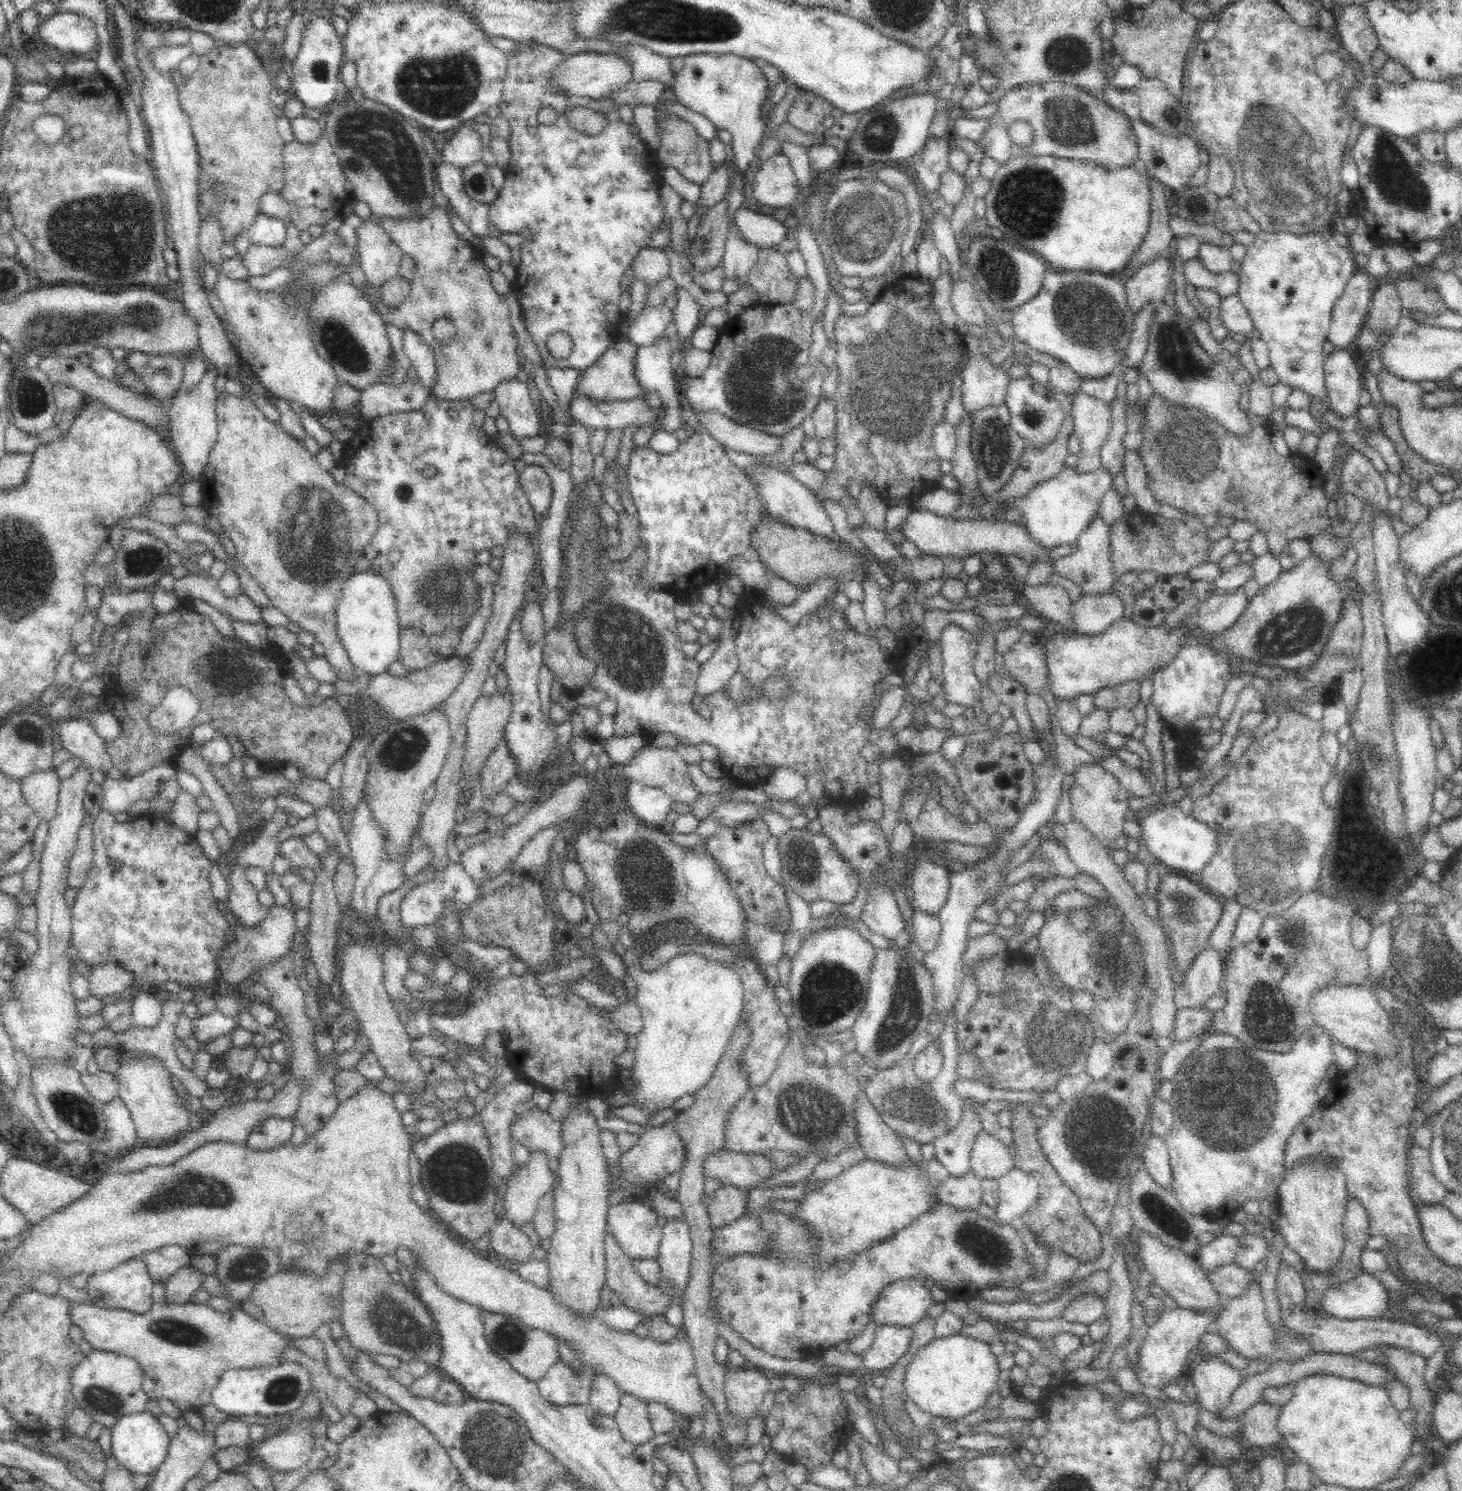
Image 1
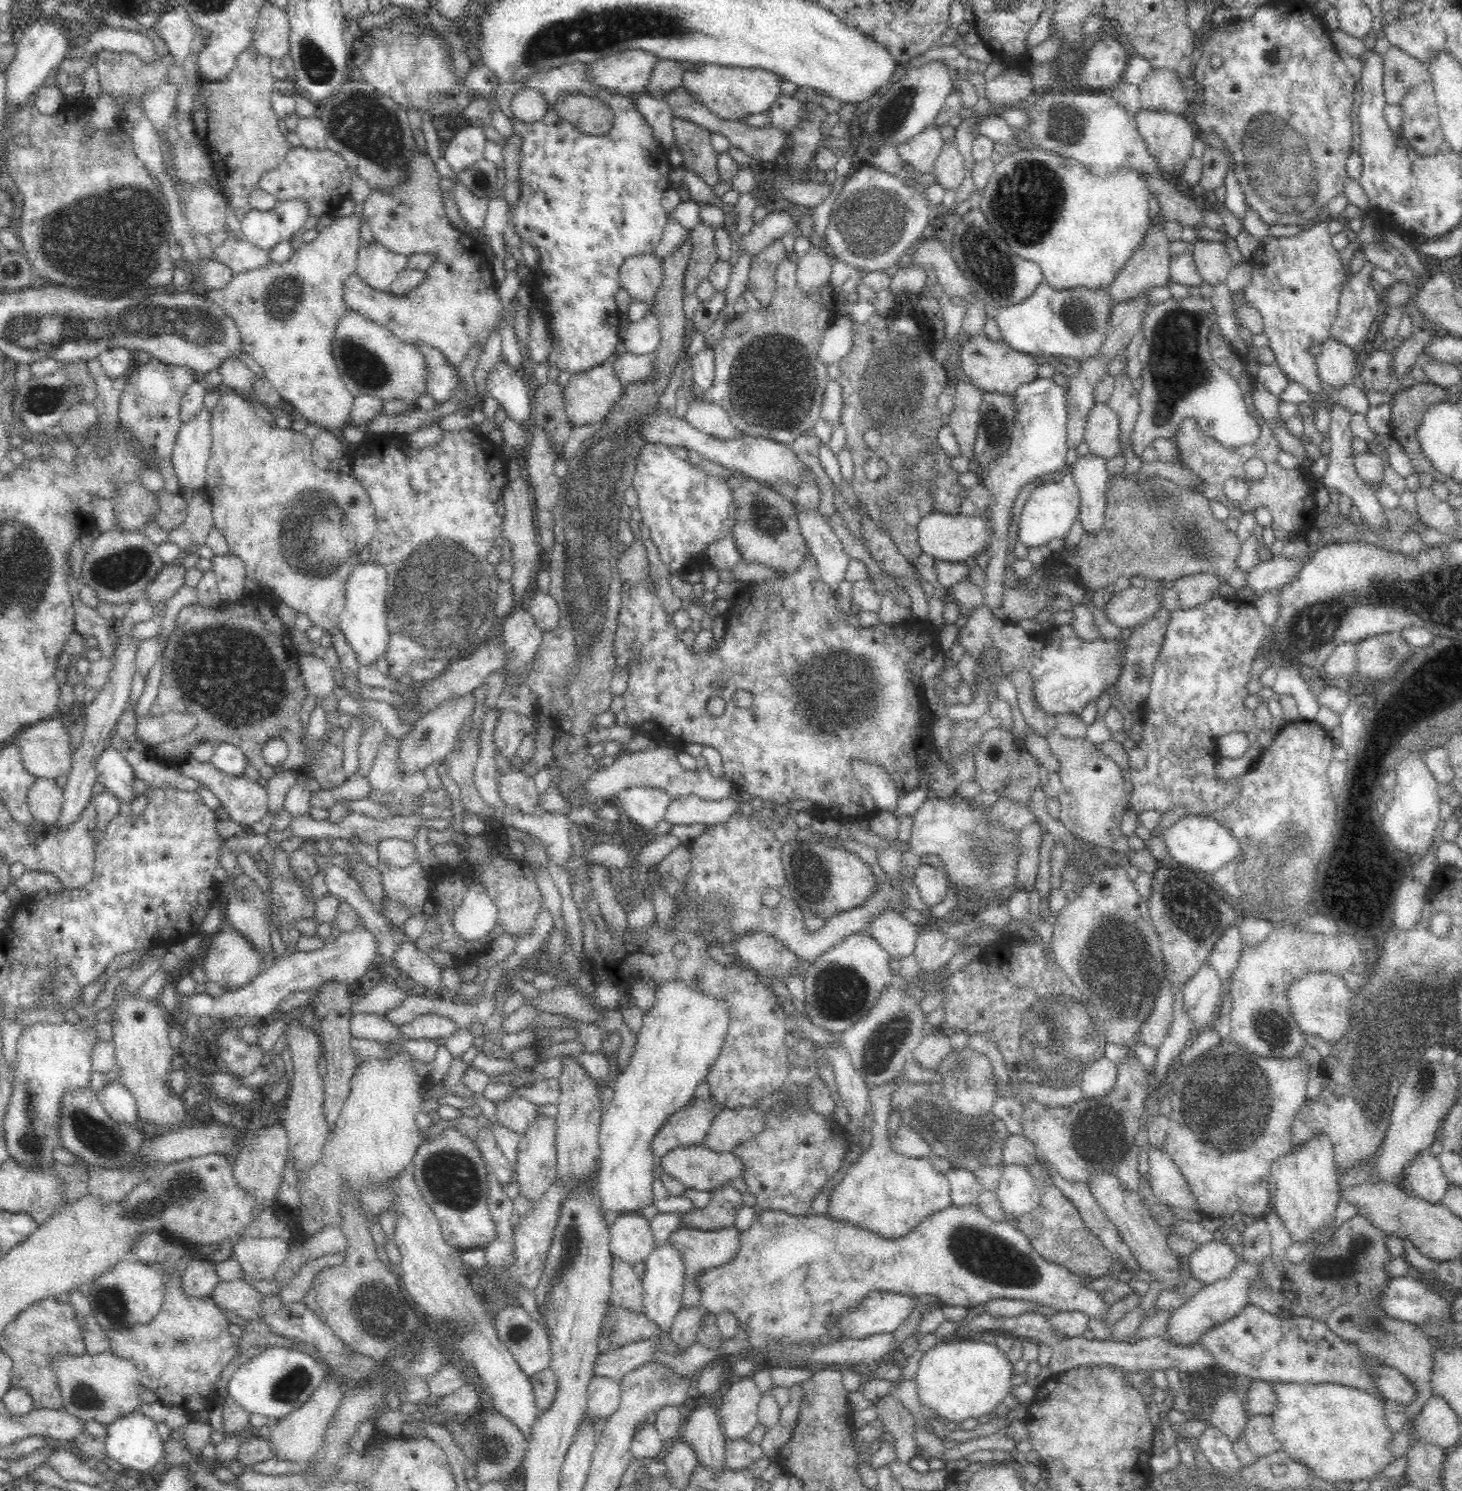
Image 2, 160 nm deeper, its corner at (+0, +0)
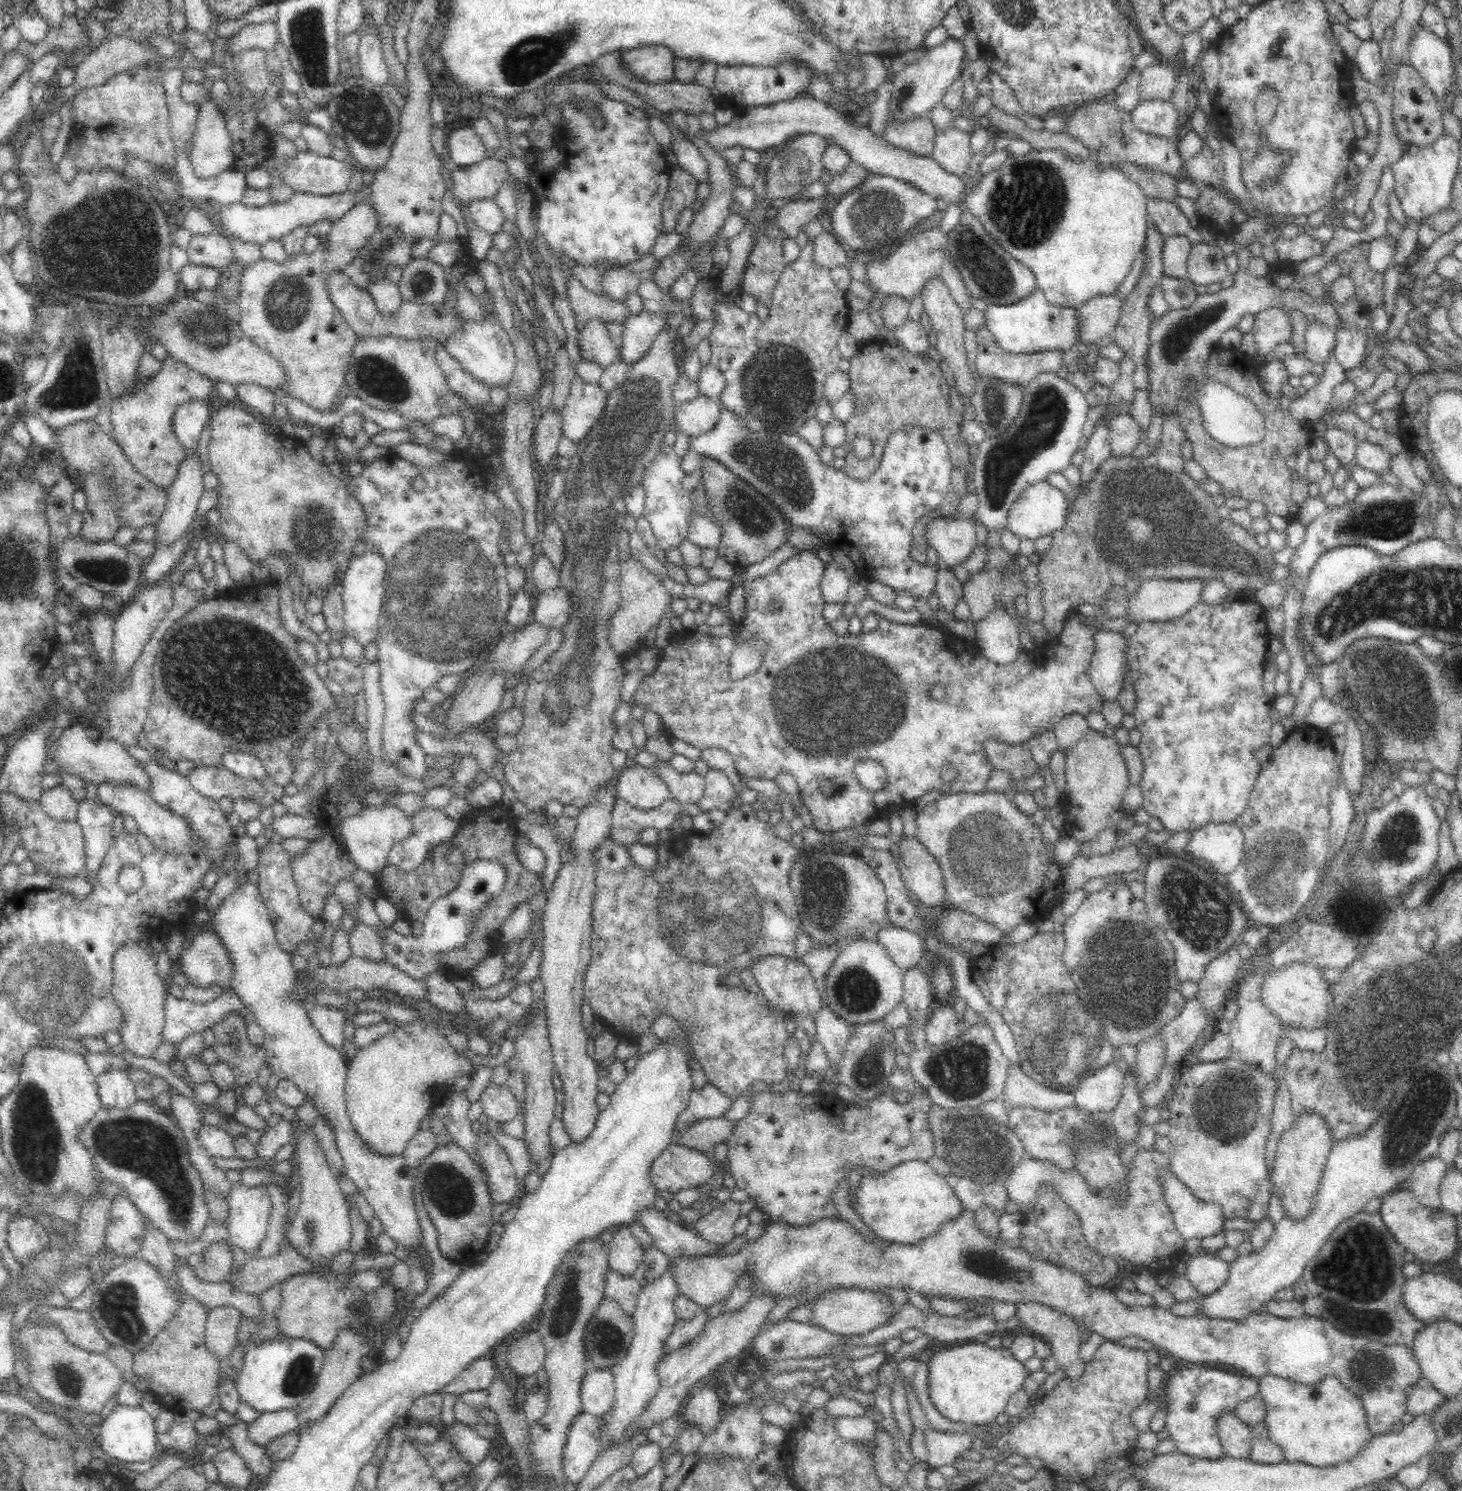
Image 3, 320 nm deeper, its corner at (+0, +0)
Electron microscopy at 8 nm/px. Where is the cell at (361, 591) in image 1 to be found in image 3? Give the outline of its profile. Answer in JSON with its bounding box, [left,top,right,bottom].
[342,550,386,646]

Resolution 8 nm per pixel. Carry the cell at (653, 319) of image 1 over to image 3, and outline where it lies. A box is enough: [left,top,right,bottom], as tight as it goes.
[621,312,667,366]

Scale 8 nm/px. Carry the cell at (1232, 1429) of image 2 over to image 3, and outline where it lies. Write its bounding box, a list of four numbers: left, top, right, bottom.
[1218,1412,1253,1460]

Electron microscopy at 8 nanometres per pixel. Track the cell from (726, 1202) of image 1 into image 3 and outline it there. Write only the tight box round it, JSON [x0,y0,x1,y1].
[697,1198,741,1248]

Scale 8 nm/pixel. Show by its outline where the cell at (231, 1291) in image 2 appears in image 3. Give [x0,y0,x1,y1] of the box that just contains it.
[205,1306,241,1363]

